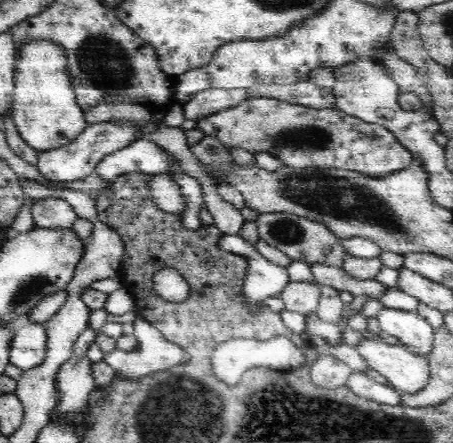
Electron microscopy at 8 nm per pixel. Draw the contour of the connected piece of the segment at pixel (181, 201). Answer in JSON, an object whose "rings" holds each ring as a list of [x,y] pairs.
{"rings":[[[154,173],[149,180],[149,192],[157,207],[169,214],[182,214],[187,201],[181,188],[169,174]]]}

